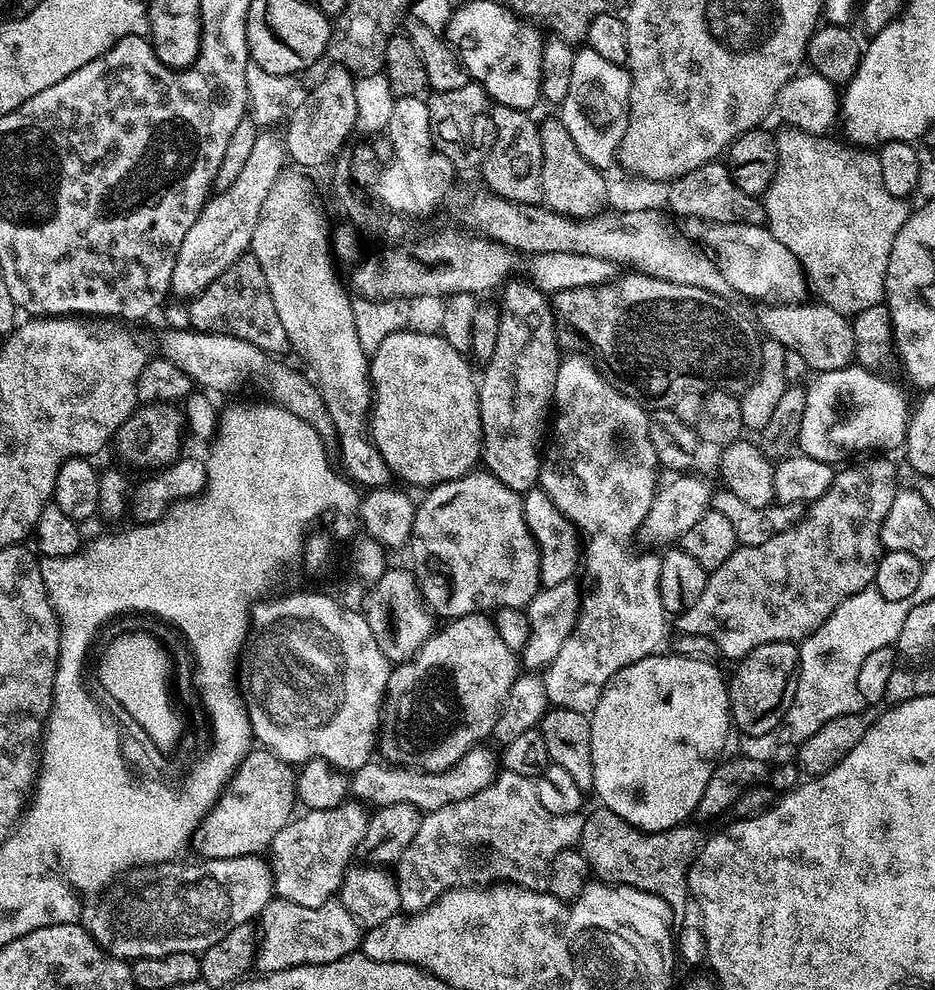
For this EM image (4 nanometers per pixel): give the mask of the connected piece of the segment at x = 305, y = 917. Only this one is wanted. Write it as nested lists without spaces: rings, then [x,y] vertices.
[[[274,898],[258,917],[258,943],[255,971],[260,974],[290,970],[303,964],[325,964],[343,956],[351,956],[359,949],[362,926],[335,899],[322,906],[298,906],[289,900]]]

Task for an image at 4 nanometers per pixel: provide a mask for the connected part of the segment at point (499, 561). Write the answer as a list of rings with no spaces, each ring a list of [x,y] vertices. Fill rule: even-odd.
[[[487,470],[467,472],[462,478],[431,485],[425,492],[428,493],[424,501],[416,504],[416,517],[412,523],[410,568],[428,611],[437,617],[455,618],[481,610],[527,609],[542,585],[540,551],[526,526],[521,493],[510,490],[510,486],[502,486],[502,482],[498,482],[498,478],[494,478]],[[436,564],[440,564],[448,579],[441,584],[436,584]]]

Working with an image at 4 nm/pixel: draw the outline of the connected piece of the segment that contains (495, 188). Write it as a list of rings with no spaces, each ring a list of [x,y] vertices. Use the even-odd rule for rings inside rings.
[[[496,104],[492,108],[492,145],[482,165],[482,173],[484,172],[482,184],[489,192],[498,194],[507,200],[513,200],[519,204],[539,204],[541,203],[543,194],[543,150],[537,121],[532,121],[528,116],[531,115],[523,108],[511,108],[510,106],[502,106],[501,104]]]

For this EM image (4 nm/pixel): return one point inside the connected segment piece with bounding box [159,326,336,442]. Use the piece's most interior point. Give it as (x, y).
(219, 361)

